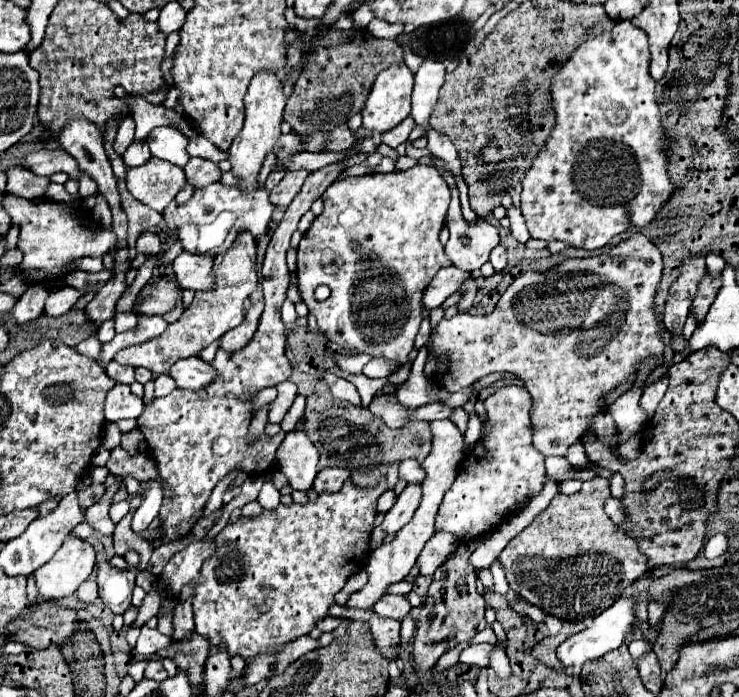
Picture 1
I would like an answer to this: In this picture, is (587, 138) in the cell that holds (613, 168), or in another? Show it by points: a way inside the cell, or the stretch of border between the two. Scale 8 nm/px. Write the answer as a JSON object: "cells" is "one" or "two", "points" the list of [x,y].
{"cells":"one","points":[[588,161]]}

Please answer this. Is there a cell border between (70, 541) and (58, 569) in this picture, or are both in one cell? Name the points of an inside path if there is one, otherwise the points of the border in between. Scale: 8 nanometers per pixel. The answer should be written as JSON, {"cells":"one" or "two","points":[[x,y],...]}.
{"cells":"one","points":[[73,559]]}

